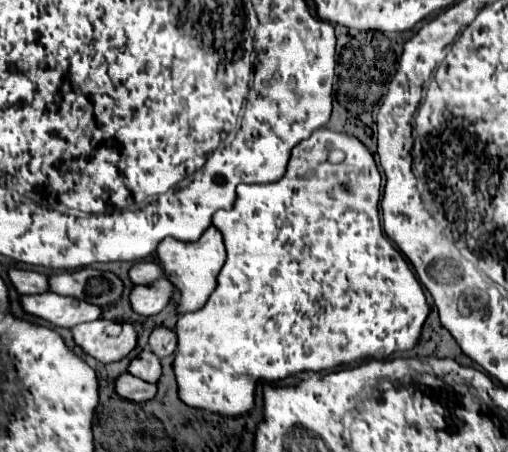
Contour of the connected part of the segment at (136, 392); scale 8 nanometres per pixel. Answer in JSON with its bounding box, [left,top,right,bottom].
[115,374,157,402]

